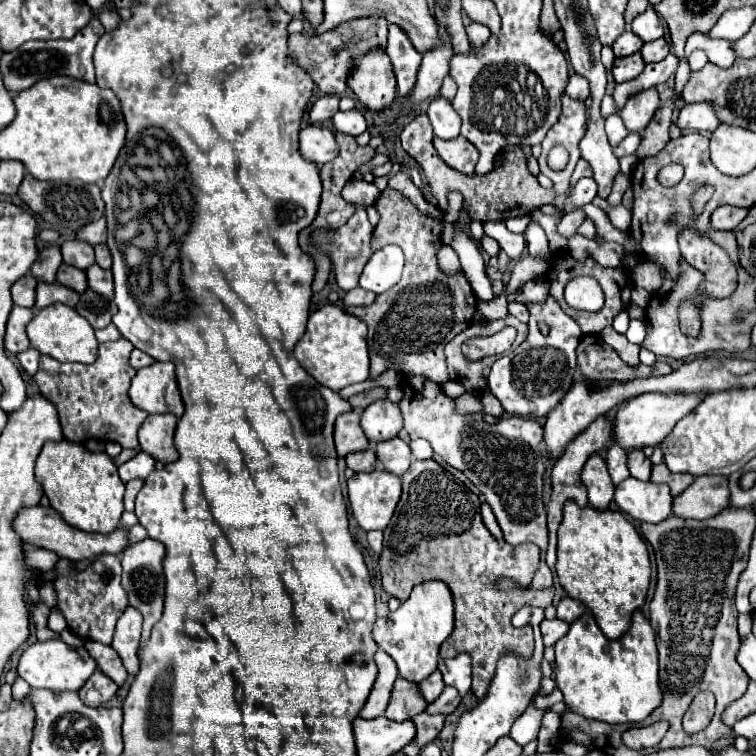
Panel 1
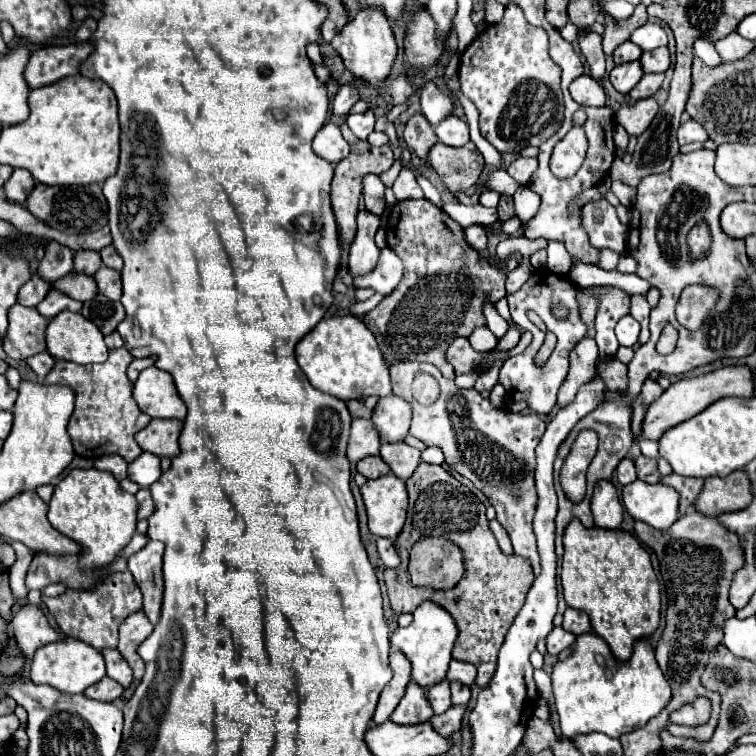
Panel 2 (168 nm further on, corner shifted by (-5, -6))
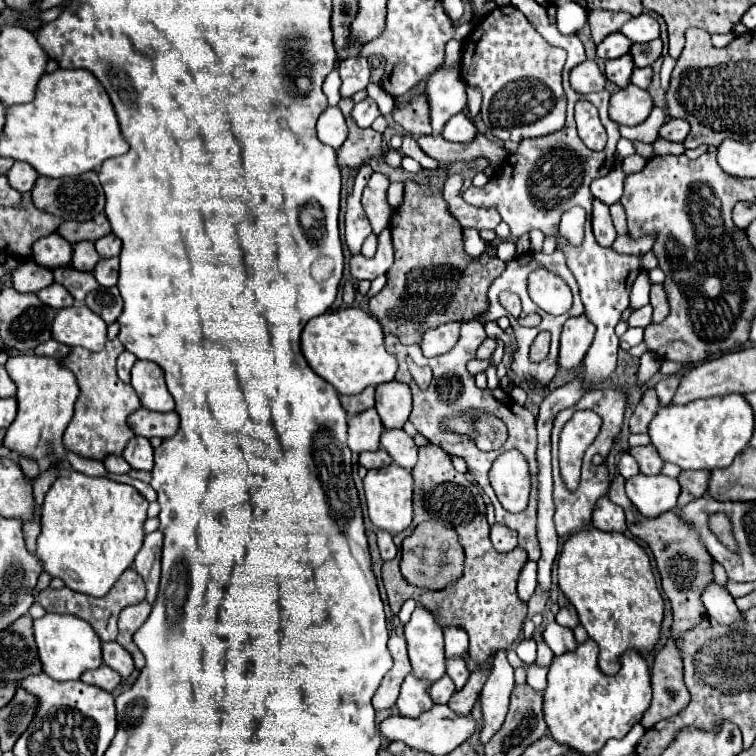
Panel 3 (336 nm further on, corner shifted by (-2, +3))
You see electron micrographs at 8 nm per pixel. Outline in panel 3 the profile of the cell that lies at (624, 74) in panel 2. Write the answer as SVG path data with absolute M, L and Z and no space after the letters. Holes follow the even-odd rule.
M623 55L619 59L611 59L605 63L605 75L611 83L615 83L617 87L627 87L629 85L629 77L633 73L633 59L631 55Z

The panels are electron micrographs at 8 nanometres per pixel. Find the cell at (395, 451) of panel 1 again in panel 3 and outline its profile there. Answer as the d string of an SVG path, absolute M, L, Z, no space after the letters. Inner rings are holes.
M403 429L383 431L381 435L381 447L391 455L391 459L411 471L417 463L417 445L413 443L413 437L407 435Z

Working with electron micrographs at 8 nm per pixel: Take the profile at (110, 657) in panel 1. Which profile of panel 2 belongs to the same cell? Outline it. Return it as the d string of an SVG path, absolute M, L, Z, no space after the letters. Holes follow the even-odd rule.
M102 650L102 656L106 660L106 672L112 680L116 680L122 688L128 688L132 684L132 668L122 658L118 650Z

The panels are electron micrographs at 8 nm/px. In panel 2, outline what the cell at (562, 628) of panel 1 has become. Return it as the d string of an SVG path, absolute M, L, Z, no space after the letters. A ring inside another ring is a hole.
M554 628L550 634L548 634L548 638L546 638L546 648L548 648L548 654L552 654L552 656L558 656L562 650L566 650L566 648L570 648L572 644L574 644L574 640L576 640L576 636L572 634L572 632L566 632L564 628Z

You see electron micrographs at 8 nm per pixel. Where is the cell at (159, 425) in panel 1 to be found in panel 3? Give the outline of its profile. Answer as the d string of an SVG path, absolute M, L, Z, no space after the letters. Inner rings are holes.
M141 407L129 415L127 423L135 435L141 435L147 439L151 437L167 439L167 437L173 437L179 429L179 415L175 411L157 413L157 411L149 411Z

